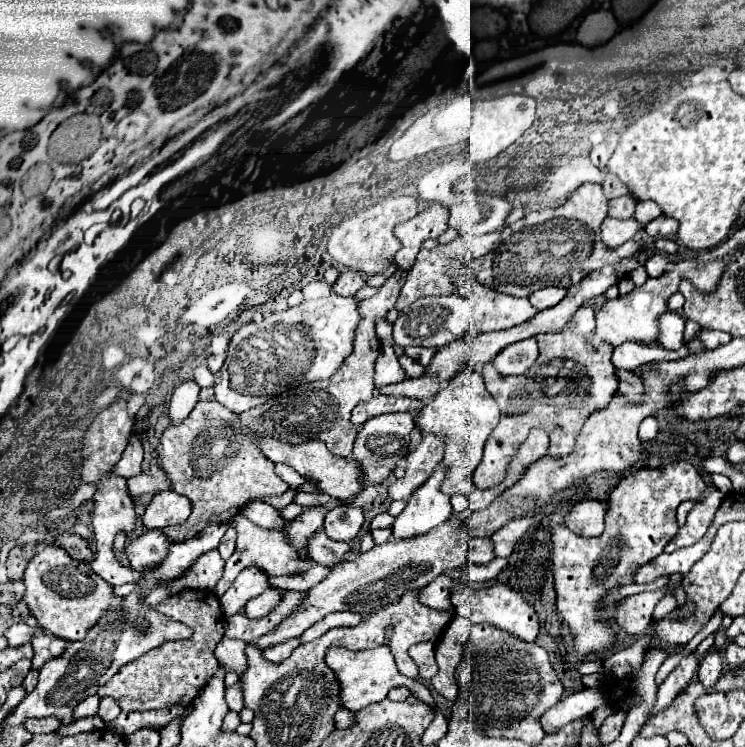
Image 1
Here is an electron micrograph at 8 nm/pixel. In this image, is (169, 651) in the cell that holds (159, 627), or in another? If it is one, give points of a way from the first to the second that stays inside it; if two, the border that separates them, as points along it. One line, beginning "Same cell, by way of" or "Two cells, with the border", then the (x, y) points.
Two cells, with the border (131, 662), (169, 639), (184, 639), (191, 635), (189, 627), (169, 619), (162, 613), (156, 612), (154, 608)

